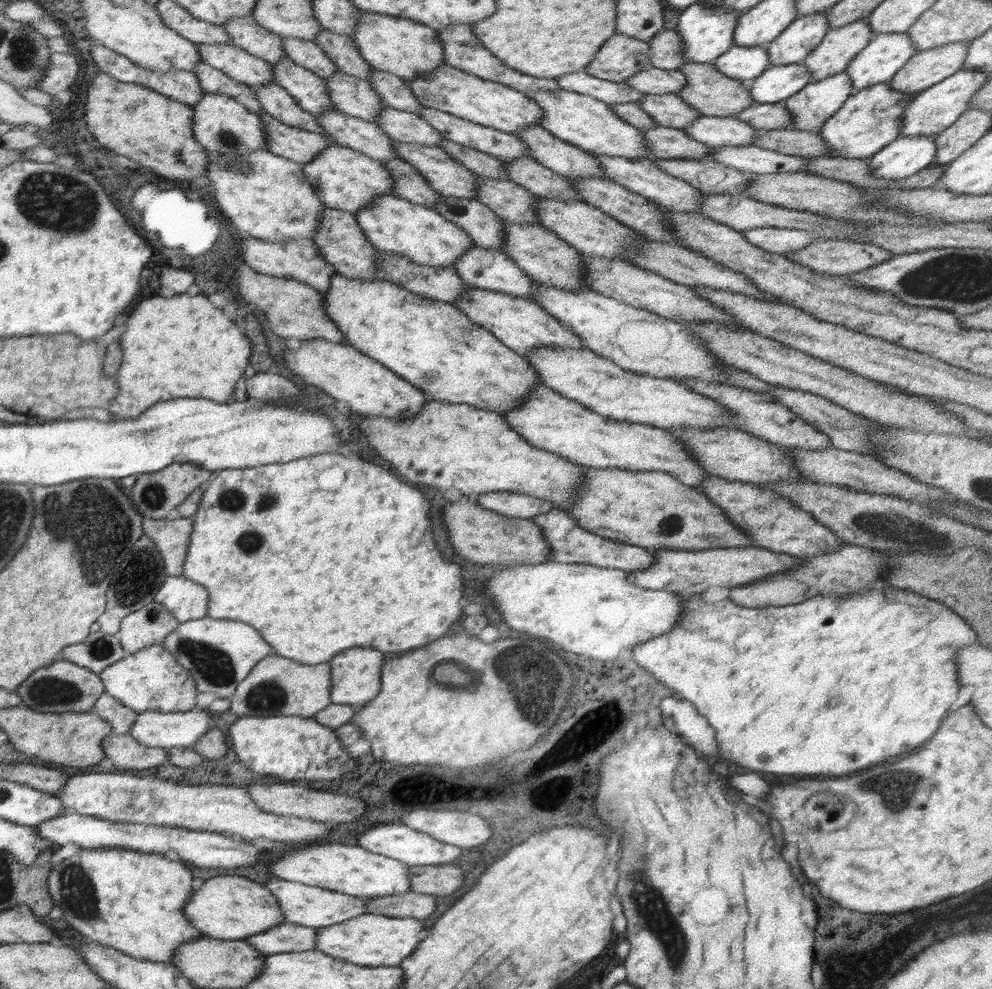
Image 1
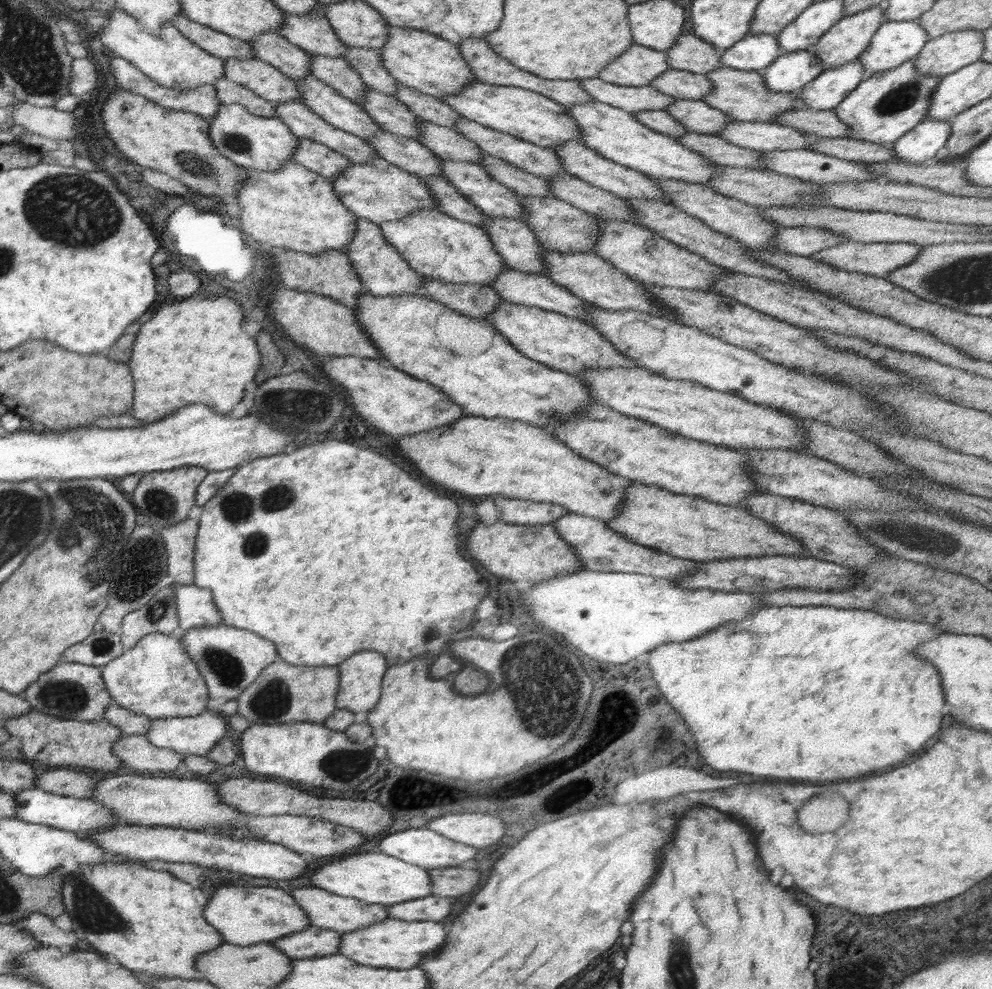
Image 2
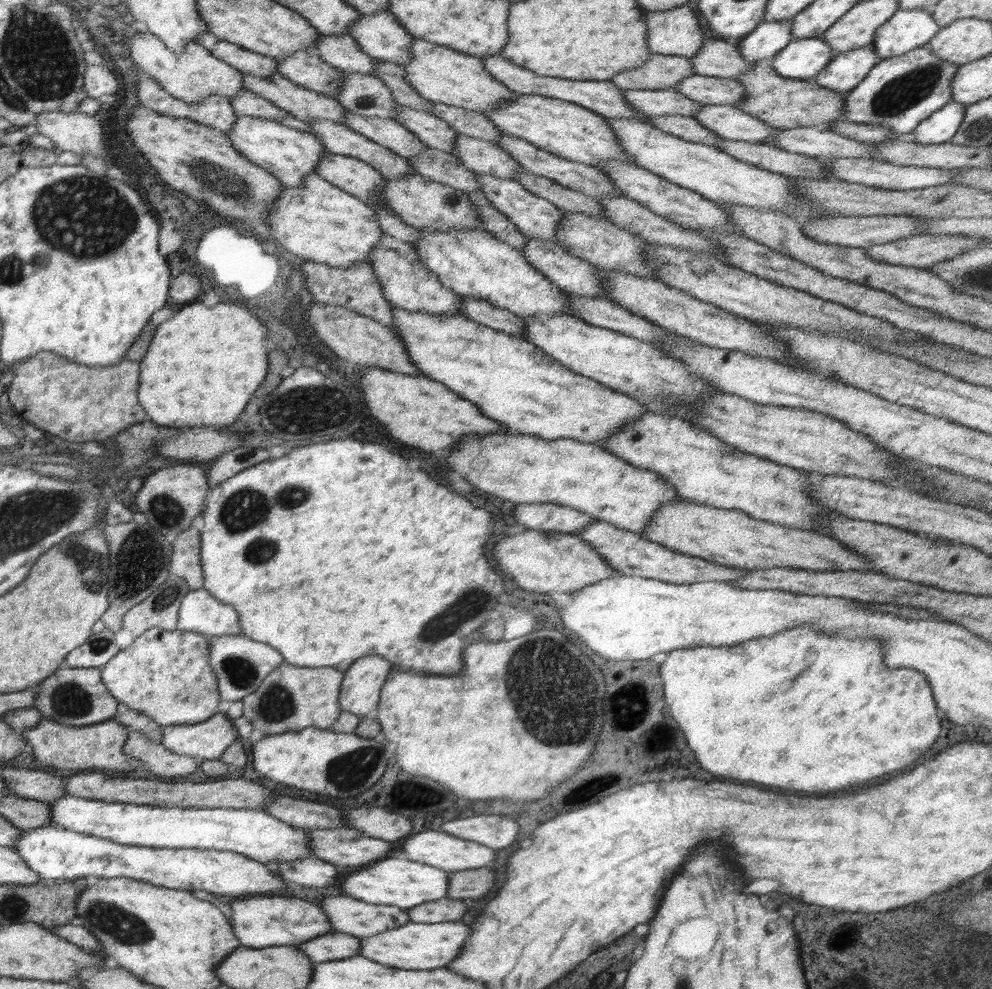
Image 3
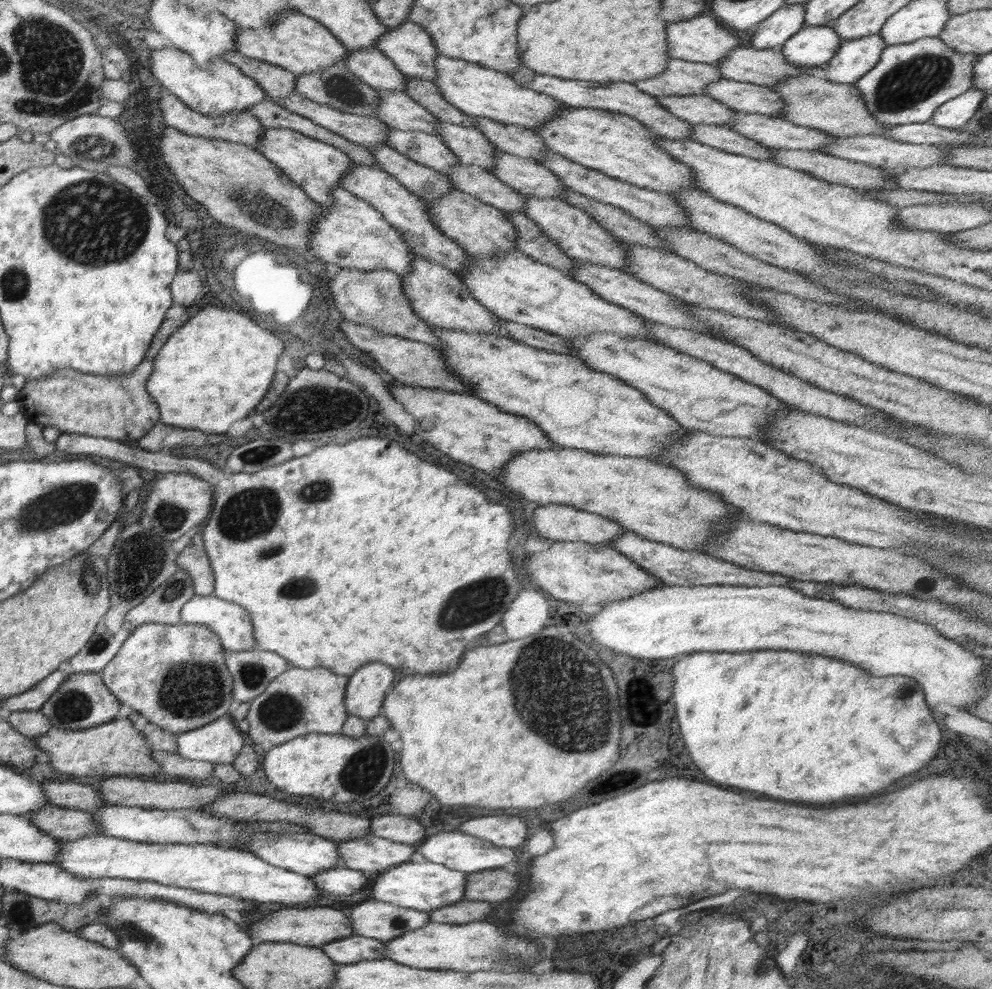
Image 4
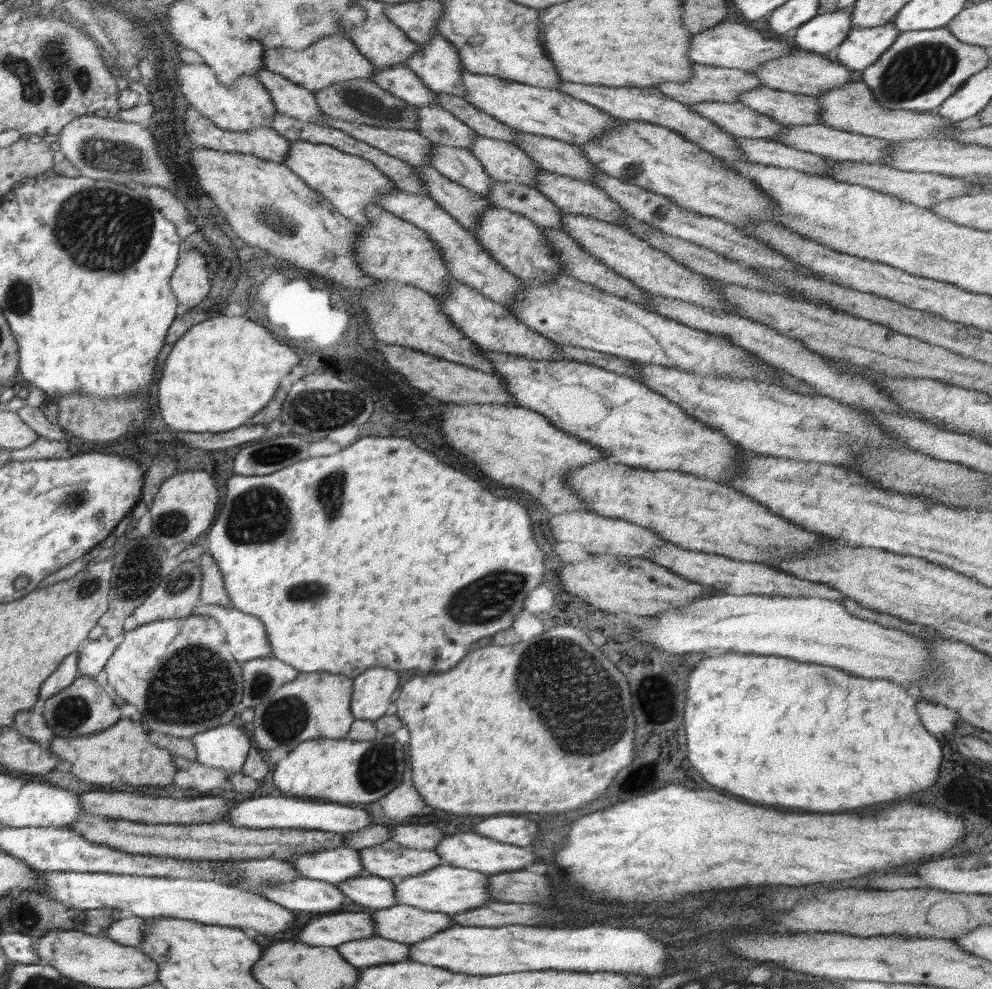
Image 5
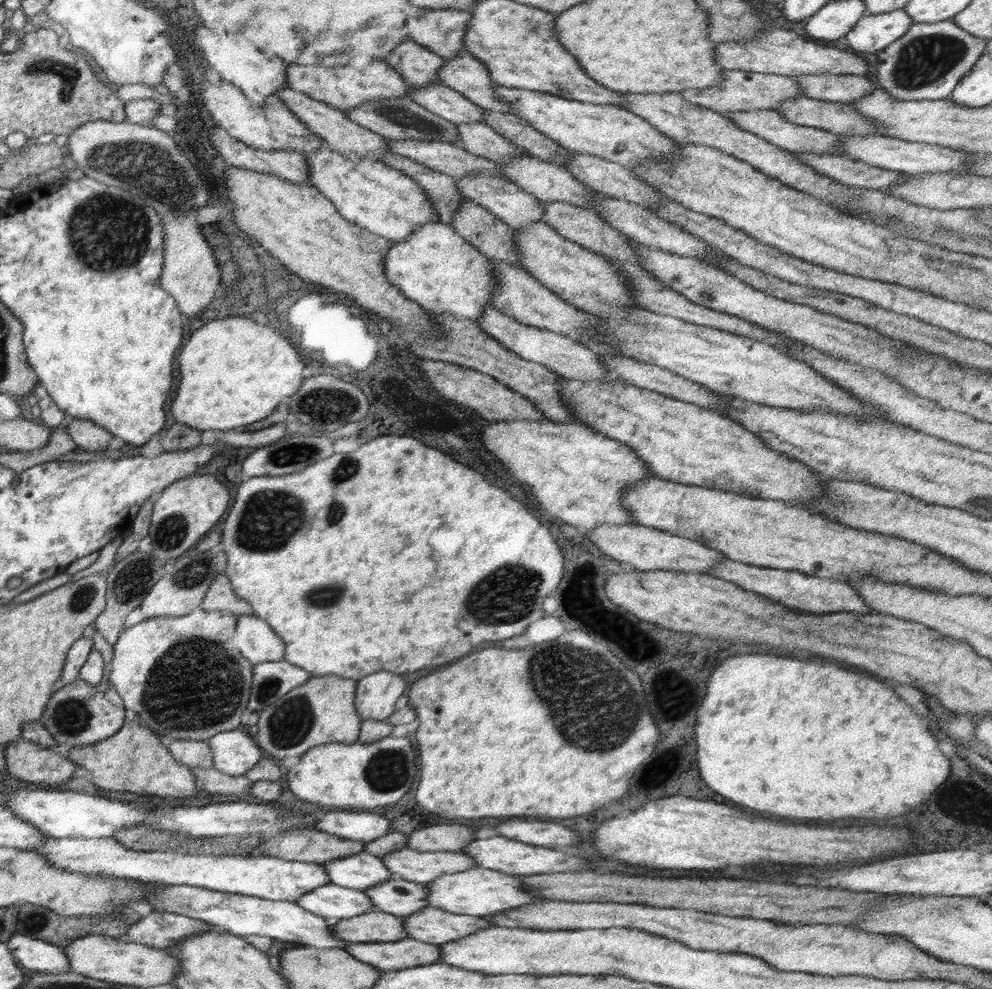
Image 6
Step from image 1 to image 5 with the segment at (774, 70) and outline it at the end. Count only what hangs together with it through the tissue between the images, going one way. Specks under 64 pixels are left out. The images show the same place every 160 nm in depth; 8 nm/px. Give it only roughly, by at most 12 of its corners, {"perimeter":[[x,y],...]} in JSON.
{"perimeter":[[850,8],[818,14],[797,28],[798,51],[823,55],[845,43]]}

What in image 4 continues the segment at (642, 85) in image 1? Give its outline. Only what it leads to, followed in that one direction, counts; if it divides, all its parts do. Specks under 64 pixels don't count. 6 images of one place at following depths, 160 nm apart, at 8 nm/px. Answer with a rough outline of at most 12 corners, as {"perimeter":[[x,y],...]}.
{"perimeter":[[718,79],[703,94],[745,113],[779,116],[773,87]]}

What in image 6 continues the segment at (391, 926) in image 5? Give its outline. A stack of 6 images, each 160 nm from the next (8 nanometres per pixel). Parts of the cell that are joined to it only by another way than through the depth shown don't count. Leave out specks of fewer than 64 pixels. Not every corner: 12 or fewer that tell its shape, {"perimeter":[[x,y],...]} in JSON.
{"perimeter":[[434,907],[409,914],[407,938],[436,945],[496,926]]}

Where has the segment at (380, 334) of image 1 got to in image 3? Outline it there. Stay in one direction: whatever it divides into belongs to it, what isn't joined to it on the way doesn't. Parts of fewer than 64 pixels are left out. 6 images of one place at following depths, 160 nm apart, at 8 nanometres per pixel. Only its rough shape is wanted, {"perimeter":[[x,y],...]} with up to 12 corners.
{"perimeter":[[396,307],[422,375],[510,434],[600,444],[646,412],[522,337]]}

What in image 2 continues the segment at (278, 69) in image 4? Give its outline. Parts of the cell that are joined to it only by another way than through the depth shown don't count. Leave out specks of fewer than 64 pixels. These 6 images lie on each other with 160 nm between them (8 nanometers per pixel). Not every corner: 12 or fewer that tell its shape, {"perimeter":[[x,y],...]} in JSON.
{"perimeter":[[171,20],[185,36],[221,59],[256,58],[241,38],[192,22]]}

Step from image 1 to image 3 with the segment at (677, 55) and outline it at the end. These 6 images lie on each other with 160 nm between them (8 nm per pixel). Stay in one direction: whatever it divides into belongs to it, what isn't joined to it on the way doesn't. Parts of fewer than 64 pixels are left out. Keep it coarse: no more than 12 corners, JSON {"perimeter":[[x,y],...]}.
{"perimeter":[[709,39],[689,58],[693,74],[736,78],[737,41]]}

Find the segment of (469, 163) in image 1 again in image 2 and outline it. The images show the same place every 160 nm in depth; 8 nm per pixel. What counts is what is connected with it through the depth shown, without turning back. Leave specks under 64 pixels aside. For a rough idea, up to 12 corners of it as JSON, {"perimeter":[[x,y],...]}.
{"perimeter":[[488,153],[478,163],[520,195],[553,197],[544,177]]}

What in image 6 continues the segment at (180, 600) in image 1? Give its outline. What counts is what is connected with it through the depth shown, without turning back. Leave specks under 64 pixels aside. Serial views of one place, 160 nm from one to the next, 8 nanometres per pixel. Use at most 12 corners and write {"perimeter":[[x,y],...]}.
{"perimeter":[[255,614],[240,616],[234,643],[254,664],[279,661],[286,642]]}

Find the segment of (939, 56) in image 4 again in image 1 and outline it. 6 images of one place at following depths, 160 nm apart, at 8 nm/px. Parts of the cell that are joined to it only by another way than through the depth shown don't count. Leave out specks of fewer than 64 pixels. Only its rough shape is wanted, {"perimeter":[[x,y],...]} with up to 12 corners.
{"perimeter":[[918,92],[850,95],[817,131],[832,157],[869,159],[899,137]]}

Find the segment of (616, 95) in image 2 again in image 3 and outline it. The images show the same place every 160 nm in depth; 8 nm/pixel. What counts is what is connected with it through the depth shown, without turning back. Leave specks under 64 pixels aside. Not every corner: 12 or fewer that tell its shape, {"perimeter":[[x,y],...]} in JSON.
{"perimeter":[[623,89],[646,116],[694,117],[704,106],[672,89]]}

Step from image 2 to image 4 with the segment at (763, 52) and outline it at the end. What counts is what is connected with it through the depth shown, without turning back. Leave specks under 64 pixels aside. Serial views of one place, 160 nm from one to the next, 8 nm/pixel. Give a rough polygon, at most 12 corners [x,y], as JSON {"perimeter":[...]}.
{"perimeter":[[804,2],[757,24],[750,46],[779,48],[805,26]]}

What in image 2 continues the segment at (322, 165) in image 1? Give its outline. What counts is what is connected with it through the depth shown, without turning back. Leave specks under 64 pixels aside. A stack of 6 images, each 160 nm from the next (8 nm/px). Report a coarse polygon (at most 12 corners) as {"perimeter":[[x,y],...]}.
{"perimeter":[[376,157],[330,180],[376,224],[436,209],[421,177]]}

